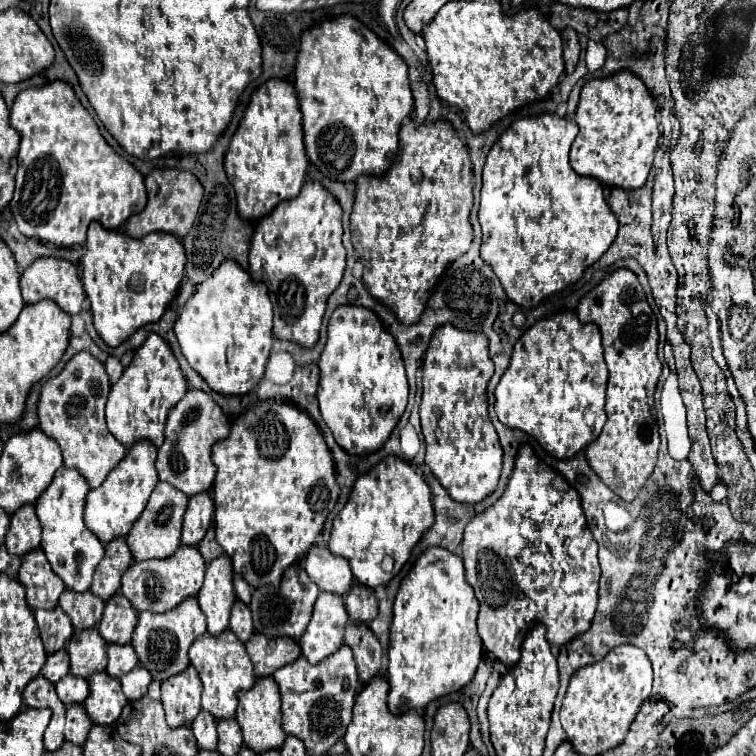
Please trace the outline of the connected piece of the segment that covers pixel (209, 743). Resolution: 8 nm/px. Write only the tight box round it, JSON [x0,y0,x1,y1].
[191,711,217,751]

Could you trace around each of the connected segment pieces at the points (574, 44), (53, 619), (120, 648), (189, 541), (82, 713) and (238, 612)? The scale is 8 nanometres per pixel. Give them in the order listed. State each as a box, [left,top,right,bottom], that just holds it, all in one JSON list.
[[563,27,581,73],[35,607,73,653],[107,643,139,677],[183,493,213,545],[65,703,93,745],[229,599,253,643]]

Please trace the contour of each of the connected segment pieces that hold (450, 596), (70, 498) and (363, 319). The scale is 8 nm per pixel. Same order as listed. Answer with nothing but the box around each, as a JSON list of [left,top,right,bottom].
[[389,547,483,713],[35,465,105,593],[317,305,407,455]]

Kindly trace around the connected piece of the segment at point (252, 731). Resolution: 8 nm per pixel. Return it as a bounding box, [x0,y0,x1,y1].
[235,677,287,753]

